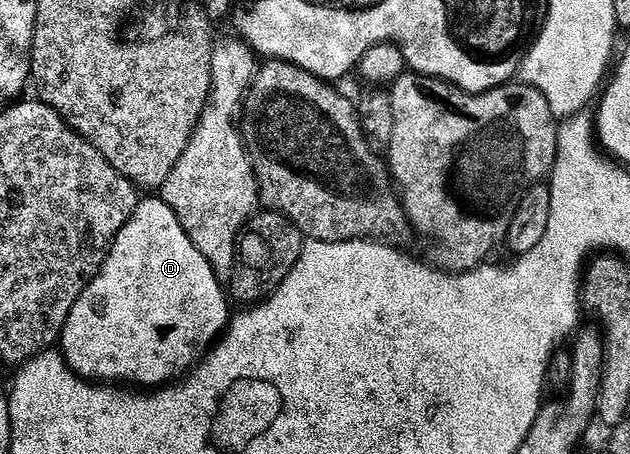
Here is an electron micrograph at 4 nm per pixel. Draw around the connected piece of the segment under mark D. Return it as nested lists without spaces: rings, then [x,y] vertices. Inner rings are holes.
[[[154,198],[154,200],[142,199],[137,205],[135,214],[131,214],[131,218],[125,223],[123,230],[119,230],[113,248],[109,252],[109,257],[106,258],[105,265],[101,267],[101,273],[86,286],[79,302],[75,302],[75,306],[71,306],[71,314],[61,331],[60,351],[63,353],[65,361],[69,363],[69,369],[76,372],[82,380],[116,382],[121,386],[136,386],[141,390],[157,390],[162,386],[172,385],[192,372],[201,363],[206,353],[221,339],[225,329],[229,327],[231,319],[231,311],[229,312],[230,297],[227,292],[227,297],[225,297],[221,284],[222,281],[213,273],[213,268],[207,262],[207,258],[203,258],[203,254],[199,254],[199,250],[193,245],[189,235],[185,233],[179,218],[171,210],[171,206],[167,206],[165,201],[160,198]]]

